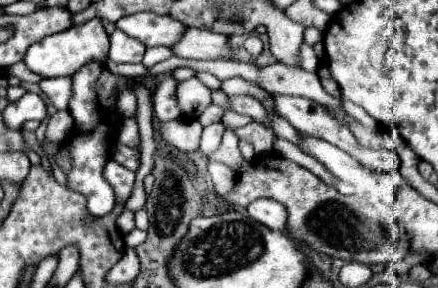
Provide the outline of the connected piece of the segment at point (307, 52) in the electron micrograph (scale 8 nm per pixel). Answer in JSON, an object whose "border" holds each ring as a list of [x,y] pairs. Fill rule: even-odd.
{"border":[[[301,43],[301,47],[299,47],[299,65],[305,71],[317,71],[317,65],[319,65],[317,55],[315,55],[313,47],[309,47],[307,43]]]}

